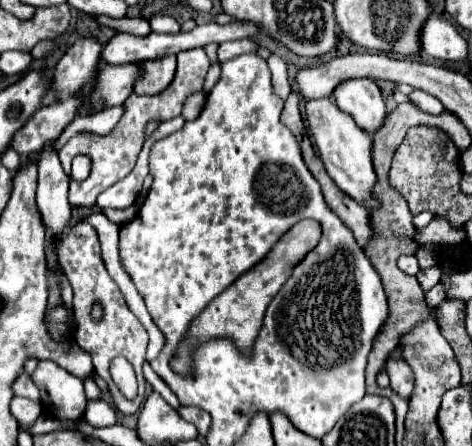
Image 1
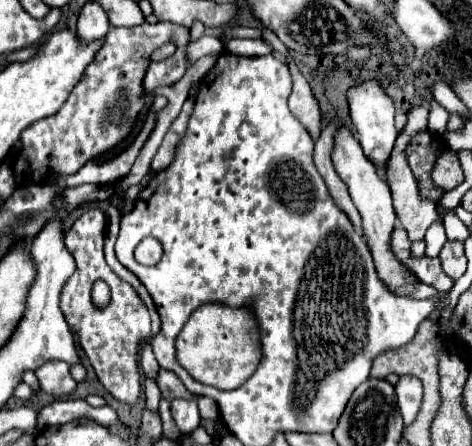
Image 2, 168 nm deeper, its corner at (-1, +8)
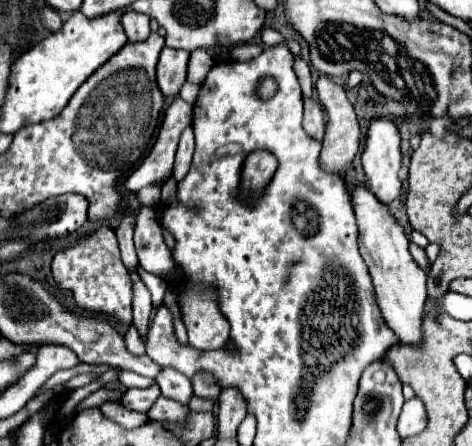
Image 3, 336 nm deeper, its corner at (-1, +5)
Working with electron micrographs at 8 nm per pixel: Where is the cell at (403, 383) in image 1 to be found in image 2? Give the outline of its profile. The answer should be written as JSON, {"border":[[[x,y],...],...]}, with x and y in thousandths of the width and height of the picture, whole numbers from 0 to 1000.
{"border":[[[850,843],[850,852],[837,865],[837,874],[841,874],[845,924],[854,933],[858,955],[867,955],[888,928],[892,897],[896,897],[896,865],[875,843]]]}

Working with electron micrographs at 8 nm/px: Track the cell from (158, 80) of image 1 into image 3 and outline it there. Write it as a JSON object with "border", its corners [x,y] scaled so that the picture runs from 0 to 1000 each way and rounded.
{"border":[[[345,105],[333,141],[333,191],[350,217],[371,217],[392,186],[400,114]]]}

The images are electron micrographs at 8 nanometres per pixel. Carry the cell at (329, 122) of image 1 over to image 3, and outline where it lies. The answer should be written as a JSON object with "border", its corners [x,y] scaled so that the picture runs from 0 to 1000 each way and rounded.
{"border":[[[752,415],[744,424],[744,446],[761,504],[761,563],[790,621],[794,661],[811,715],[841,747],[850,774],[879,774],[892,765],[892,702],[905,670],[905,617],[871,581],[862,563],[867,536],[854,518],[854,504],[845,504],[845,496],[828,482],[824,464],[816,455],[803,455],[790,428],[773,415]]]}

